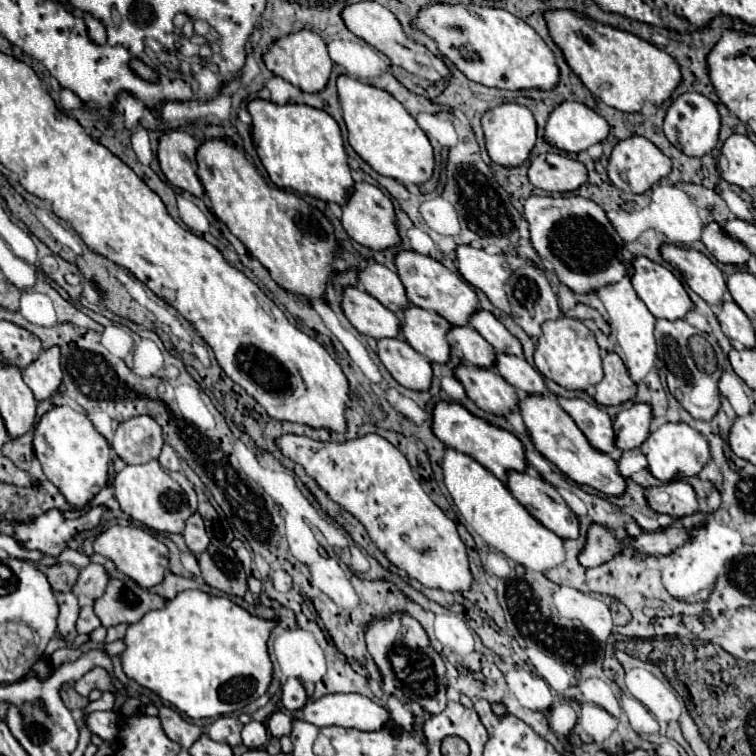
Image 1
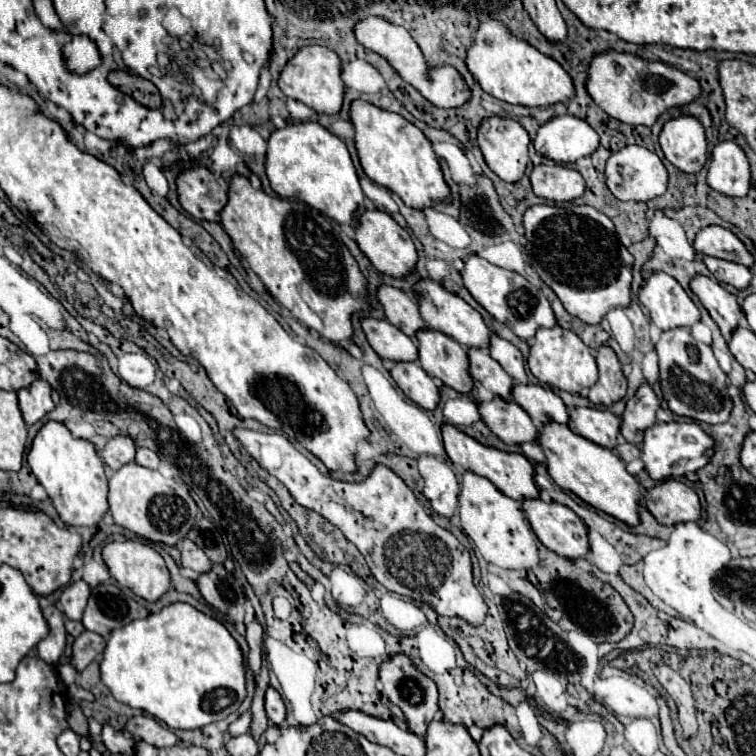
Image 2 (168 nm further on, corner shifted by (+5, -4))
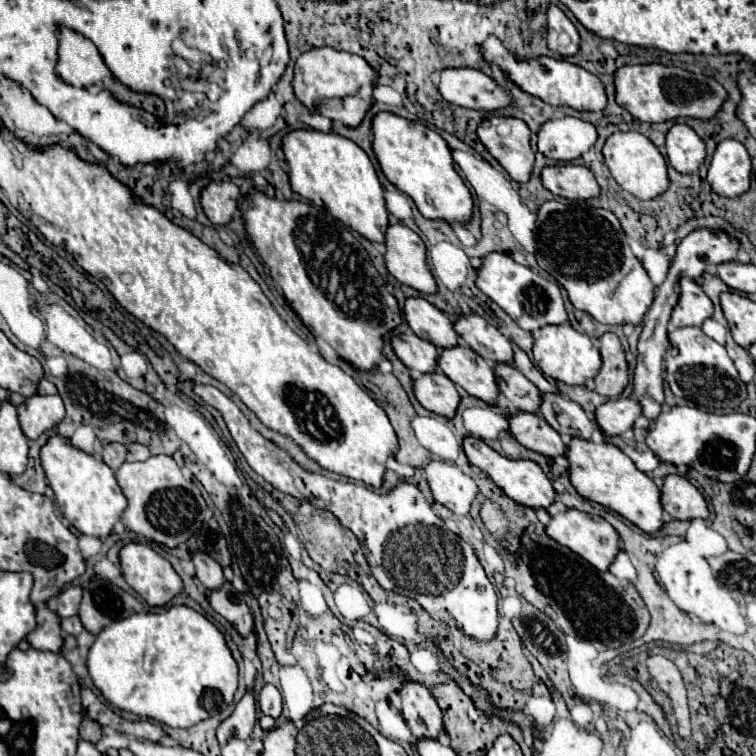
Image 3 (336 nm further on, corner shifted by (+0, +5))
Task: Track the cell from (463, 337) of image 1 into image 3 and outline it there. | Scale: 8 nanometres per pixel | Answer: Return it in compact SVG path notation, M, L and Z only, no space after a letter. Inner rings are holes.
M496 364L494 370L496 370L496 382L502 390L498 395L500 407L510 411L510 414L518 411L530 412L530 414L540 412L542 394L520 370L504 364Z

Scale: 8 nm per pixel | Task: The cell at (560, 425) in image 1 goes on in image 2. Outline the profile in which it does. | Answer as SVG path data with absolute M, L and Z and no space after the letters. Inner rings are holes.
M549 421L539 431L537 443L541 445L545 453L545 467L551 475L551 479L565 491L573 491L577 497L581 497L585 503L593 505L599 511L605 511L613 515L619 521L625 521L627 525L637 525L637 505L639 505L639 483L633 475L627 473L625 463L615 457L609 449L599 447L593 441L587 441L581 435L575 435L567 425Z

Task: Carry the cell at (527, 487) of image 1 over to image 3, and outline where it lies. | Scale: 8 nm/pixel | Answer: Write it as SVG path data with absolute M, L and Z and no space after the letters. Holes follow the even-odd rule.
M570 508L564 514L552 516L546 532L548 532L550 538L554 538L562 546L570 548L572 552L580 554L584 560L588 560L592 566L596 566L602 572L606 572L608 566L614 562L614 558L622 552L620 536L618 536L616 528L612 524L608 524L604 518L592 516L592 514L586 514L586 512L580 512L580 510Z

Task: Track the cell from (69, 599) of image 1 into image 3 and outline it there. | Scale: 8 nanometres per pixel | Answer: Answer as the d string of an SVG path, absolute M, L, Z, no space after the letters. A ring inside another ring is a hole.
M36 606L36 628L26 636L26 640L34 650L60 652L60 618L56 618L56 614L50 612L46 606Z

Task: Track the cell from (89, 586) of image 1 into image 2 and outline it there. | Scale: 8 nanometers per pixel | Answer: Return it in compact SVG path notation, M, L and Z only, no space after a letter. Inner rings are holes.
M83 579L81 581L75 581L71 585L67 585L59 597L59 603L57 607L69 617L69 619L81 619L85 607L87 607L87 599L89 599L89 593L91 593L91 587L89 583L85 583Z

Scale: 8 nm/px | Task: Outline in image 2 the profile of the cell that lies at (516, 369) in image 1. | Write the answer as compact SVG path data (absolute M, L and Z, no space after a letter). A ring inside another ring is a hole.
M515 383L511 389L511 395L513 395L513 401L519 403L535 423L547 423L547 421L567 423L569 419L567 407L561 401L561 397L543 385Z

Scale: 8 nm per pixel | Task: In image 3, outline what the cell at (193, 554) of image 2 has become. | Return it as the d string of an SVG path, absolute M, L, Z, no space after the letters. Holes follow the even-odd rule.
M192 554L192 560L196 564L196 580L206 588L206 594L220 590L224 584L224 574L218 562L212 562L208 554Z

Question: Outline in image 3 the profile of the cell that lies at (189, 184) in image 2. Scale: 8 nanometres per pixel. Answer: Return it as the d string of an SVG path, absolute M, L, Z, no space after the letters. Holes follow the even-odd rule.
M234 182L210 184L200 196L202 208L212 224L228 224L240 204L240 190Z

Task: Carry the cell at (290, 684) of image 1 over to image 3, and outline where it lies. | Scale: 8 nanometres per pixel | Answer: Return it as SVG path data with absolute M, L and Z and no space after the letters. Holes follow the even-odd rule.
M264 684L260 694L258 694L258 704L260 704L262 714L278 718L282 712L282 698L280 698L278 688L272 684Z

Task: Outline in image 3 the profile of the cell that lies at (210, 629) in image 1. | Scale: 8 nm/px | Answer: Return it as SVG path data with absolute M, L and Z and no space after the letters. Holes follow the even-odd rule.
M172 606L164 612L134 614L100 630L86 658L88 674L102 696L116 708L140 718L152 718L170 728L190 728L226 708L238 688L238 666L224 636L202 614L188 606Z

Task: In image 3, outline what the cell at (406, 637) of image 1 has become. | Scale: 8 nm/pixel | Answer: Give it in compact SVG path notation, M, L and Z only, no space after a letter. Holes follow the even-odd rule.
M406 682L400 690L402 716L414 738L436 740L442 730L442 712L428 692L426 686L418 682Z

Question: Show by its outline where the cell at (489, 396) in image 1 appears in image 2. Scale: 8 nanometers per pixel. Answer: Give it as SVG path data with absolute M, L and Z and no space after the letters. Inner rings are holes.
M493 397L487 403L479 401L477 407L485 425L505 443L535 441L539 435L531 417L513 401L507 401L503 397Z

